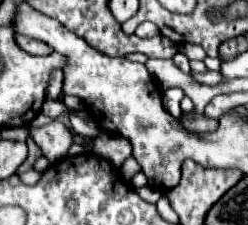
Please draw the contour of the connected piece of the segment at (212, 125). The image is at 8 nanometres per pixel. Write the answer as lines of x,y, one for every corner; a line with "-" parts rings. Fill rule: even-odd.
202,114
202,116
196,116
190,122
184,122
184,126
186,126
186,130
194,130
194,132
210,132
210,130
216,130
218,120
212,120
212,118

